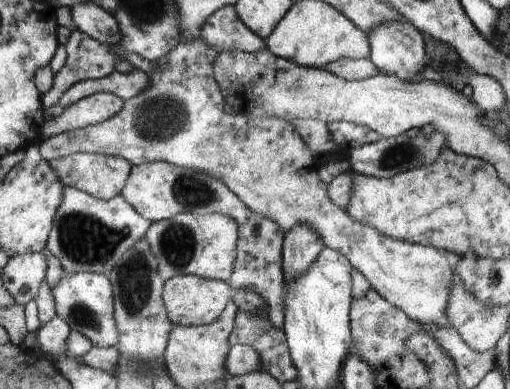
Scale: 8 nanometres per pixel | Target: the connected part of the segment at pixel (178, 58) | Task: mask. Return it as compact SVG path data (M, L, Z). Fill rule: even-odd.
M204 37L182 41L172 52L152 64L157 67L150 76L149 87L134 98L125 99L122 110L106 122L82 130L66 131L42 139L40 152L51 161L76 153L97 153L107 157L124 157L133 166L166 161L182 168L209 174L207 180L218 179L235 192L254 212L275 220L285 234L304 223L313 226L324 247L343 253L360 274L386 302L399 308L410 320L440 329L453 328L445 313L448 294L453 284L452 259L436 249L419 244L400 242L382 236L376 229L361 225L347 215L345 209L328 197L327 184L320 180L320 161L314 160L311 148L295 126L274 117L252 119L224 110L225 96L215 79L215 62L219 52Z

